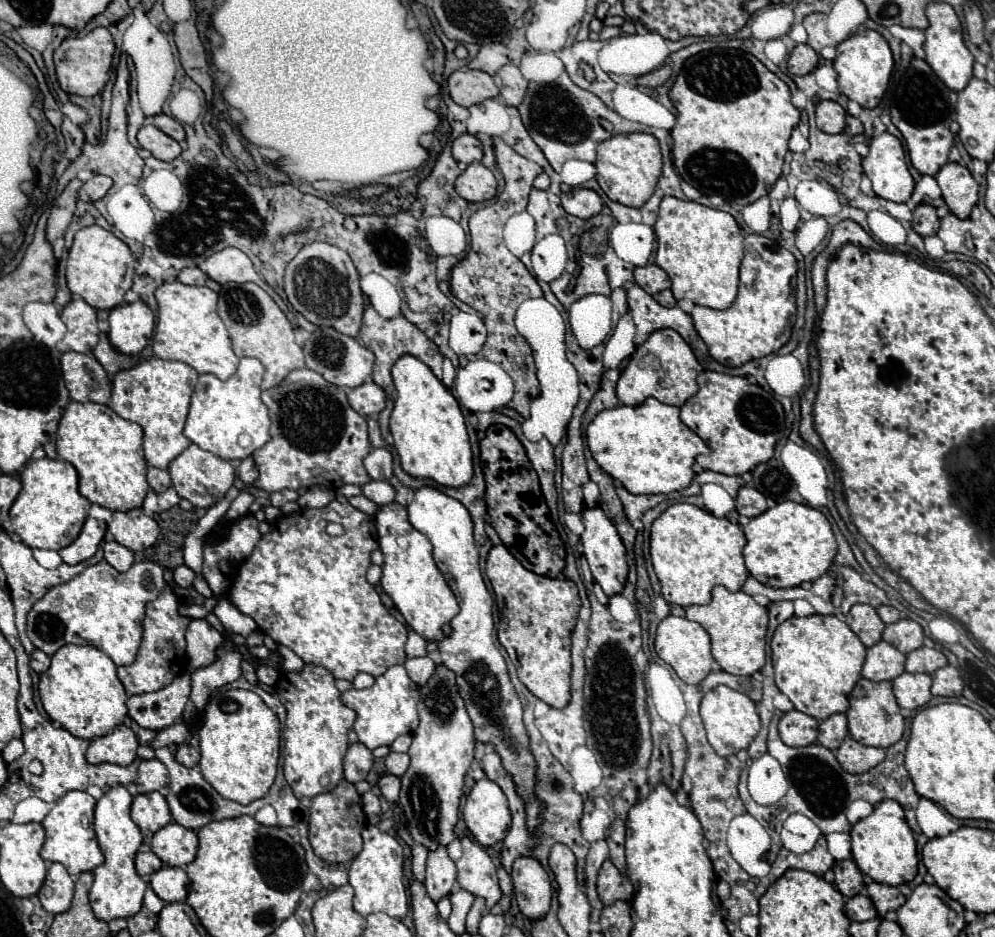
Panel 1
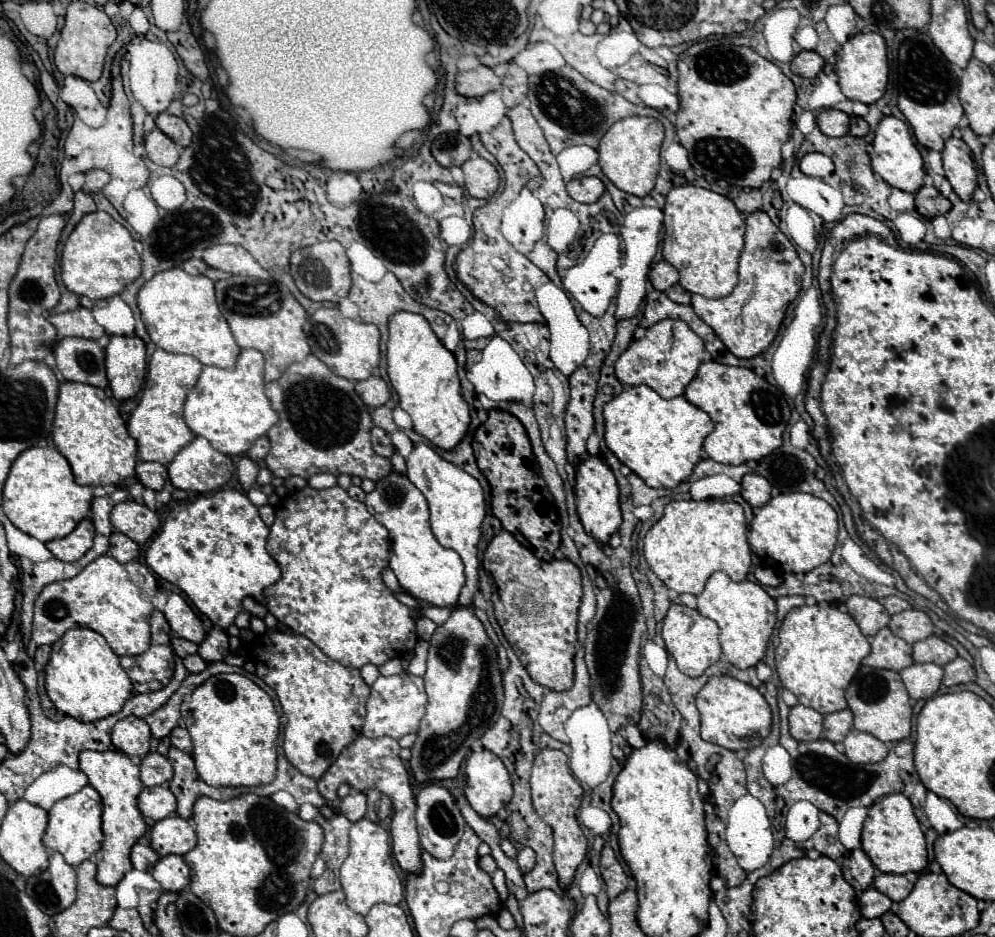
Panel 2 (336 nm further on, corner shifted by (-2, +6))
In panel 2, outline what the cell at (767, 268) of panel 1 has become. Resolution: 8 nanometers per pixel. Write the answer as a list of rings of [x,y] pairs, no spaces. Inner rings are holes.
[[[765,212],[749,214],[745,224],[745,246],[739,258],[739,284],[735,290],[719,300],[711,300],[699,294],[691,297],[691,306],[697,316],[715,330],[721,342],[737,358],[753,358],[775,340],[785,320],[787,306],[801,290],[803,276],[803,262],[799,260],[793,244]]]

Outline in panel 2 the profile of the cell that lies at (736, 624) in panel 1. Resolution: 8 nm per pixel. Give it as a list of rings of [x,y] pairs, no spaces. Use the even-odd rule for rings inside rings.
[[[715,572],[705,590],[697,596],[697,612],[715,620],[721,628],[719,642],[723,648],[723,656],[735,668],[751,668],[763,660],[769,638],[775,628],[775,600],[761,588],[757,582],[733,582],[727,574]]]

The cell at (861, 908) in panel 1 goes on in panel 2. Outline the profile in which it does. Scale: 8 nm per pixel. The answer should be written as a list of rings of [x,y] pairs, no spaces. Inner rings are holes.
[[[867,888],[861,896],[859,896],[859,908],[861,908],[861,914],[865,918],[879,918],[883,916],[885,912],[889,912],[891,908],[891,900],[881,894],[879,890],[875,888]]]

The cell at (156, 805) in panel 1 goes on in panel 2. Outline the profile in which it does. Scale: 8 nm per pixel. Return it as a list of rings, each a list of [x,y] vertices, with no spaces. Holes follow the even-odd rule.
[[[153,786],[143,788],[139,794],[139,810],[143,816],[151,820],[163,820],[175,812],[175,796],[167,786]]]

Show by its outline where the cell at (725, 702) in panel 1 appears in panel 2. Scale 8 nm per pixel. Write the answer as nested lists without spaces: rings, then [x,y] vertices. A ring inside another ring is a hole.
[[[713,676],[697,694],[697,710],[701,714],[701,738],[727,750],[755,748],[771,728],[771,708],[763,694],[731,676]]]

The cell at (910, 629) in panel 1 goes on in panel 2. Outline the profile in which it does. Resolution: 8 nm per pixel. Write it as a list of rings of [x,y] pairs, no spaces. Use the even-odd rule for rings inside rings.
[[[909,608],[909,610],[903,610],[895,616],[891,616],[891,632],[895,636],[901,636],[909,644],[915,644],[915,642],[931,636],[933,622],[925,612]]]

